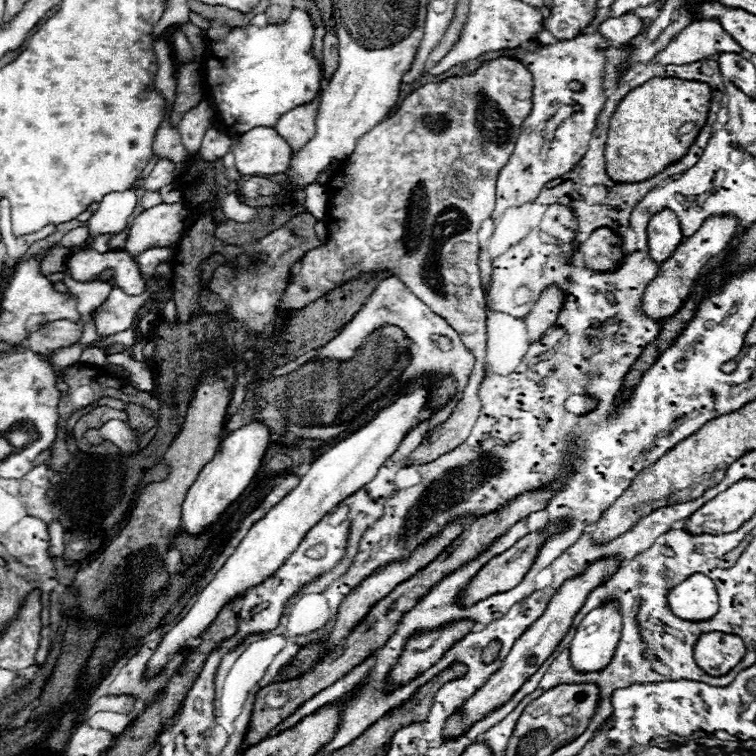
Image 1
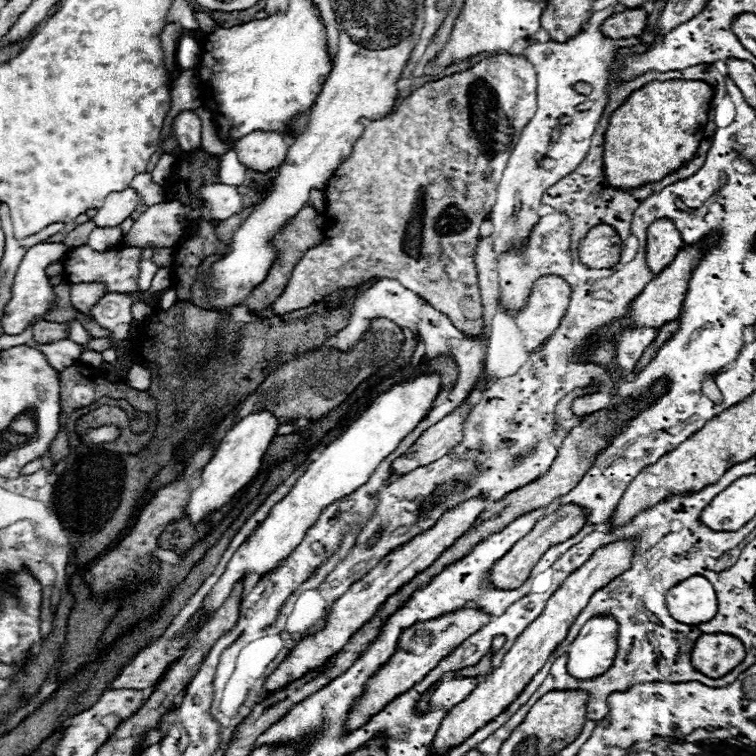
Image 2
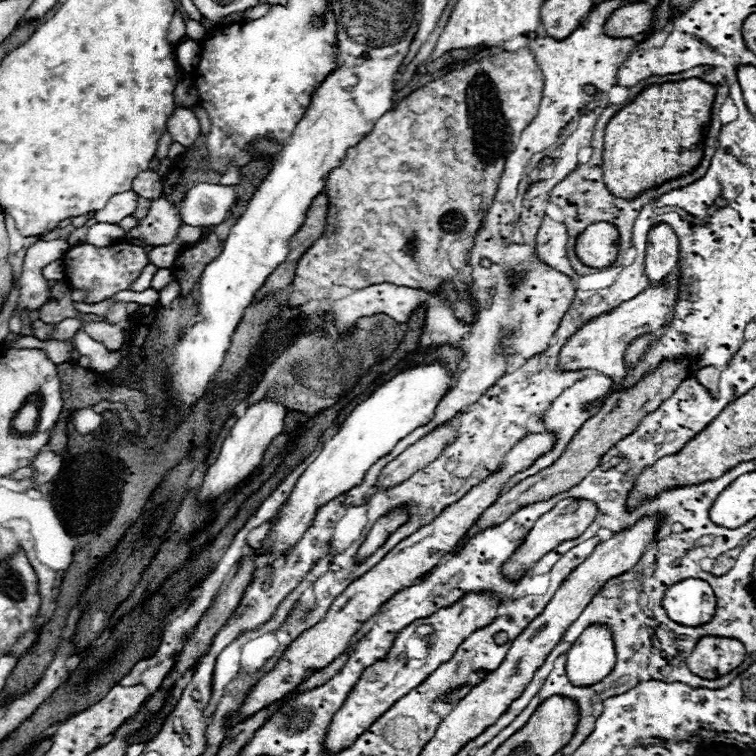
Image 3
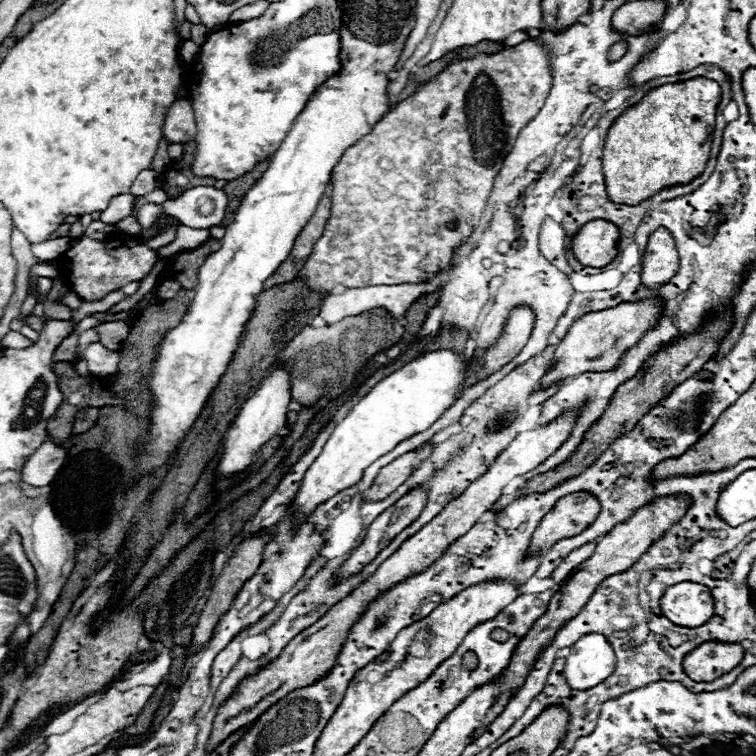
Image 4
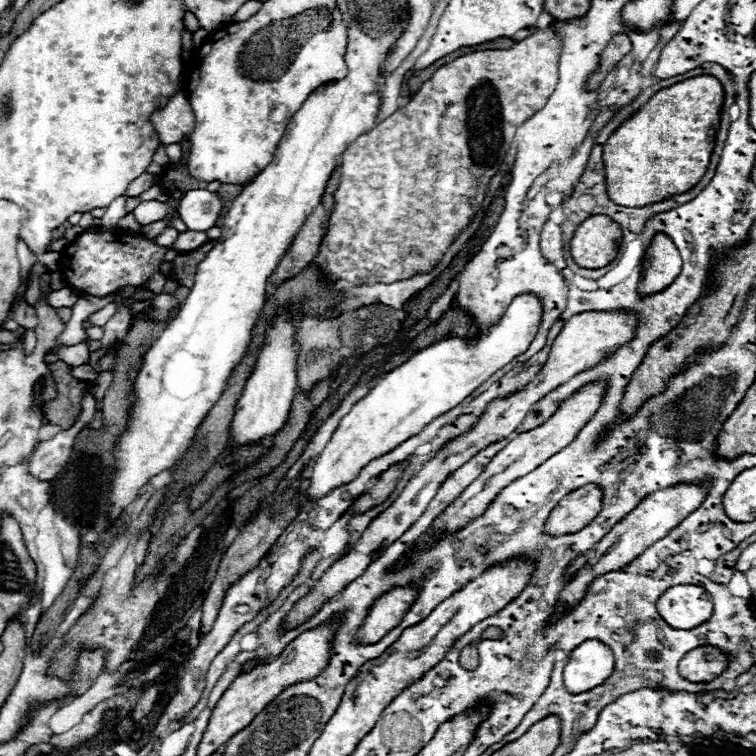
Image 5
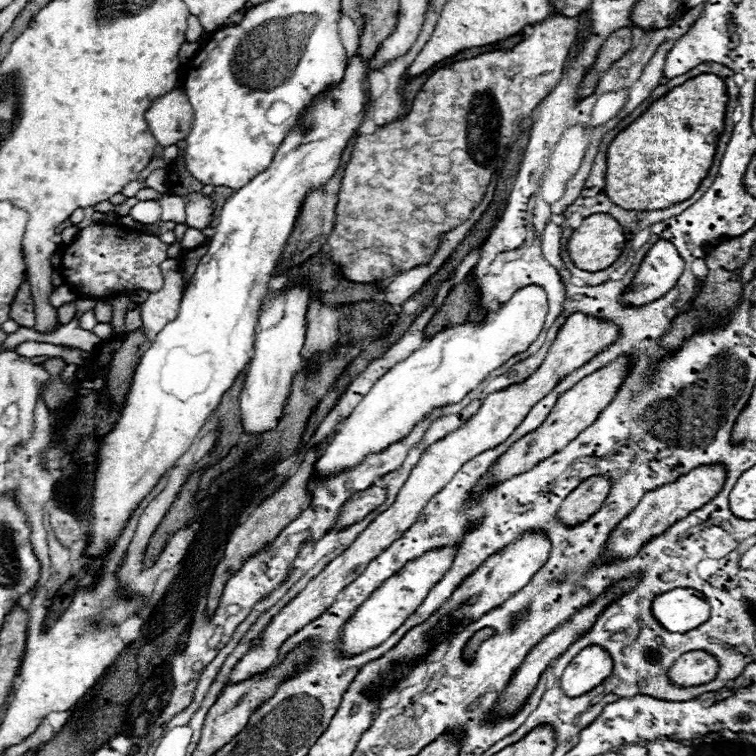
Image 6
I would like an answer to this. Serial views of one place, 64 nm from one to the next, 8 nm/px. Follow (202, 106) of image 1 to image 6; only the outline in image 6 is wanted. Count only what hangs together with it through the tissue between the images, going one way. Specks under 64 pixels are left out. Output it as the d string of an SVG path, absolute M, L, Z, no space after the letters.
M176 88L156 98L146 110L144 120L160 146L172 146L190 132L190 102L186 94Z

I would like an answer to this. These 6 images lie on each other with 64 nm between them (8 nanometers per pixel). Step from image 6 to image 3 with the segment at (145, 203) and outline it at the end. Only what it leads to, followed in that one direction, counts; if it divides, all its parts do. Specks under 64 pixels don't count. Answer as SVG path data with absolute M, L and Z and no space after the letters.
M202 182L190 188L184 200L180 200L176 206L184 224L210 228L228 218L228 210L234 202L236 198L230 186Z

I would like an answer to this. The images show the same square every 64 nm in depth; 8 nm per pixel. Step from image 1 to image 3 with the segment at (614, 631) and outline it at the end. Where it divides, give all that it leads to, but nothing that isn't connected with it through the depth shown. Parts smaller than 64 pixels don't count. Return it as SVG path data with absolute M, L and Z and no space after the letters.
M590 626L568 650L566 676L574 686L592 686L606 678L616 664L616 650L606 626Z

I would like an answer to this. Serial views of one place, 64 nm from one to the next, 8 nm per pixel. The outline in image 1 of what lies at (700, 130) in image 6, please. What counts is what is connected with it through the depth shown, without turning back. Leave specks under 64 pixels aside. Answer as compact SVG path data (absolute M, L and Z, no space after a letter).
M652 78L646 84L626 94L622 104L610 118L606 140L606 172L614 184L634 184L648 180L666 170L666 166L684 158L700 132L682 134L680 128L688 122L700 130L706 124L712 102L712 88L698 80Z

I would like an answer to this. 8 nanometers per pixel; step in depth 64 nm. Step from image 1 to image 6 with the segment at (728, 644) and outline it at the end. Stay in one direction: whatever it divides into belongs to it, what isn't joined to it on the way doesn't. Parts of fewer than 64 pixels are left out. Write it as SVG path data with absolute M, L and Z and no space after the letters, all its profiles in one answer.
M688 652L680 656L668 670L668 678L674 686L698 686L714 680L718 662L708 652Z

